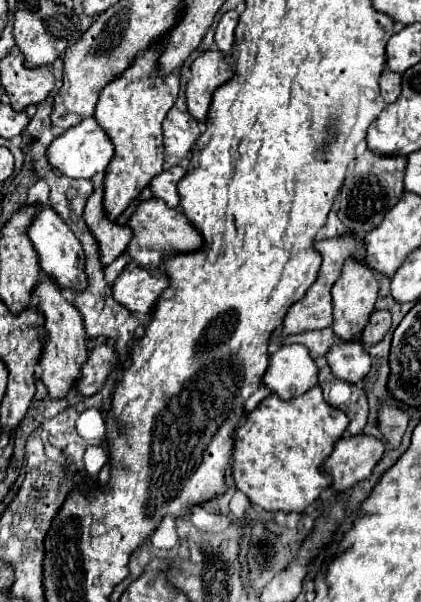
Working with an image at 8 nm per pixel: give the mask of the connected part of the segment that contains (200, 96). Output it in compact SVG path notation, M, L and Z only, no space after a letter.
M218 50L202 52L192 64L192 78L186 84L186 104L190 114L198 122L206 122L208 108L216 88L232 78L232 66L226 62L226 56Z

